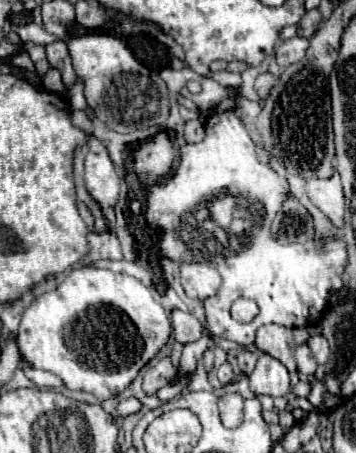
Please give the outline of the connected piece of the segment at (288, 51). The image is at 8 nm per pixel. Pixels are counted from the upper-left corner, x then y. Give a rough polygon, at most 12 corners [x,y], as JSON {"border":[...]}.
{"border":[[292,37],[276,49],[276,63],[288,67],[306,55],[308,39]]}

